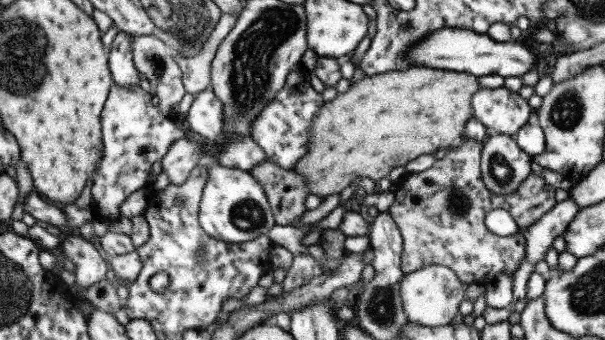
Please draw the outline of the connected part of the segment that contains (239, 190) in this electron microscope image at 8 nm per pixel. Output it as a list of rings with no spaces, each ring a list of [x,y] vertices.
[[[213,164],[207,169],[209,177],[199,206],[199,223],[206,234],[228,243],[251,241],[267,235],[275,225],[275,218],[263,186],[249,171],[226,168],[220,164]]]

